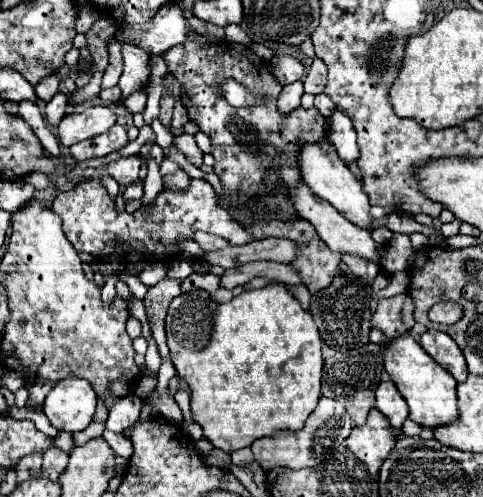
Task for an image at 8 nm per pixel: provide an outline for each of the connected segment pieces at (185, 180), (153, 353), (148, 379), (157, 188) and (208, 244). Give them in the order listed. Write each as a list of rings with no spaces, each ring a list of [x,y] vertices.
[[[176,171],[174,175],[164,177],[164,187],[168,189],[186,189],[190,185],[190,177],[184,171]]]
[[[152,339],[148,343],[148,351],[146,351],[146,365],[152,373],[156,373],[160,369],[160,355],[158,355],[158,349],[156,349],[156,341]]]
[[[142,375],[140,379],[138,379],[138,385],[136,385],[136,395],[140,397],[140,399],[146,399],[152,391],[156,389],[156,377],[152,377],[152,375]]]
[[[148,159],[146,167],[148,167],[148,177],[144,181],[144,197],[141,199],[143,206],[150,205],[162,191],[162,177],[158,171],[158,163],[154,159]]]
[[[196,233],[196,241],[204,251],[218,251],[228,245],[228,241],[224,241],[222,237],[210,235],[210,233]]]

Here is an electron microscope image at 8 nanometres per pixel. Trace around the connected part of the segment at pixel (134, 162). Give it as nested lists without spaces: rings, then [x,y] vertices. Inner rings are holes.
[[[138,155],[132,157],[122,157],[114,163],[108,163],[108,173],[118,181],[118,185],[130,185],[134,181],[138,181],[138,169],[140,169],[142,161]]]

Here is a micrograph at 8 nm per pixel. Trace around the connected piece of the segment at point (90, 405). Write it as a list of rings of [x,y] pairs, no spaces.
[[[66,377],[48,393],[42,409],[58,431],[84,431],[96,413],[96,393],[88,381]]]

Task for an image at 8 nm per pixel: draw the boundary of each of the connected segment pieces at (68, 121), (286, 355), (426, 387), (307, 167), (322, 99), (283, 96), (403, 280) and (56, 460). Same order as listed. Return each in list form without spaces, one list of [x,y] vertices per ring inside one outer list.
[[[88,107],[80,113],[68,113],[58,127],[58,141],[70,147],[78,141],[96,137],[108,131],[116,123],[116,115],[110,107]]]
[[[282,283],[240,293],[224,305],[214,303],[206,291],[182,293],[170,303],[166,335],[172,363],[192,391],[192,419],[202,427],[204,437],[224,453],[250,447],[256,439],[274,437],[278,431],[298,431],[316,409],[322,379],[318,327]]]
[[[402,335],[398,339],[388,339],[388,343],[382,347],[384,357],[384,369],[390,375],[392,383],[404,397],[404,401],[410,407],[410,419],[416,421],[422,427],[438,427],[454,421],[458,417],[456,407],[456,381],[442,369],[436,361],[430,361],[426,357],[426,351],[412,335]]]
[[[302,145],[302,153],[298,153],[298,165],[302,165],[302,181],[322,199],[326,199],[342,217],[350,223],[366,229],[372,223],[370,203],[366,193],[362,191],[362,183],[350,173],[346,163],[338,157],[334,145],[330,149],[322,149],[322,145]]]
[[[320,93],[320,95],[316,95],[316,101],[314,101],[314,107],[324,115],[324,117],[330,117],[332,115],[332,111],[336,109],[336,105],[332,103],[332,99],[330,97],[326,97],[324,93]]]
[[[296,81],[296,83],[290,83],[282,89],[276,105],[278,105],[278,111],[280,113],[290,113],[294,109],[300,107],[300,97],[302,97],[302,81]]]
[[[396,273],[396,275],[392,277],[390,285],[388,285],[386,289],[382,289],[382,291],[378,291],[378,293],[376,293],[376,299],[382,299],[382,297],[392,297],[392,295],[404,293],[404,291],[408,289],[408,285],[410,285],[410,279],[408,279],[408,277],[410,277],[408,273]]]
[[[54,447],[44,453],[44,465],[42,465],[42,475],[50,477],[52,481],[56,481],[60,477],[60,473],[66,469],[68,465],[69,454],[60,453],[59,449]]]

